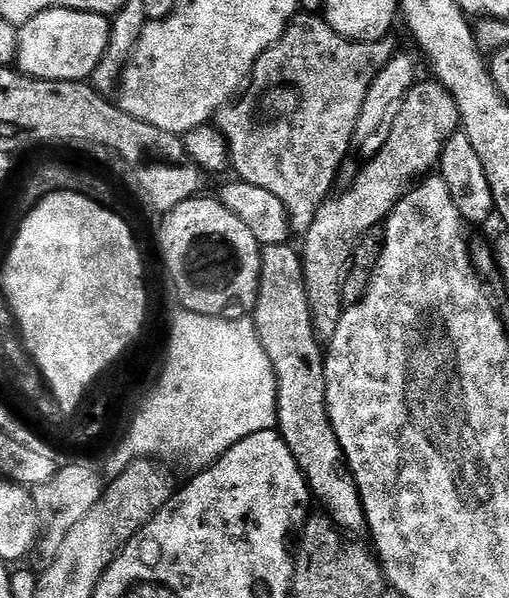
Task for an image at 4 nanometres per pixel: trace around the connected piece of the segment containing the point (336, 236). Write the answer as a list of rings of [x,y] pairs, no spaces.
[[[416,82],[401,105],[401,113],[397,113],[389,141],[366,160],[367,164],[356,173],[351,187],[345,188],[340,195],[332,194],[321,209],[317,209],[313,225],[309,225],[307,234],[301,239],[301,258],[309,309],[320,344],[330,343],[337,333],[337,325],[341,325],[345,310],[343,286],[347,283],[349,264],[355,258],[355,246],[369,229],[386,224],[391,211],[403,200],[412,184],[438,168],[449,137],[453,137],[460,127],[455,98],[440,83]]]

